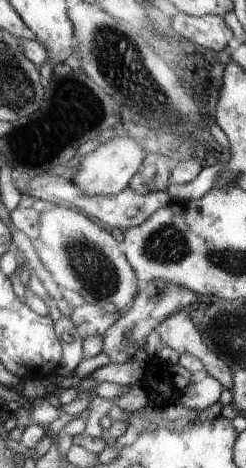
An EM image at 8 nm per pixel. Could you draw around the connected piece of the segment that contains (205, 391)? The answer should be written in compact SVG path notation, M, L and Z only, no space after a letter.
M206 376L199 383L192 383L186 390L180 393L179 401L187 407L194 409L208 409L210 405L220 402L226 387L211 376Z

